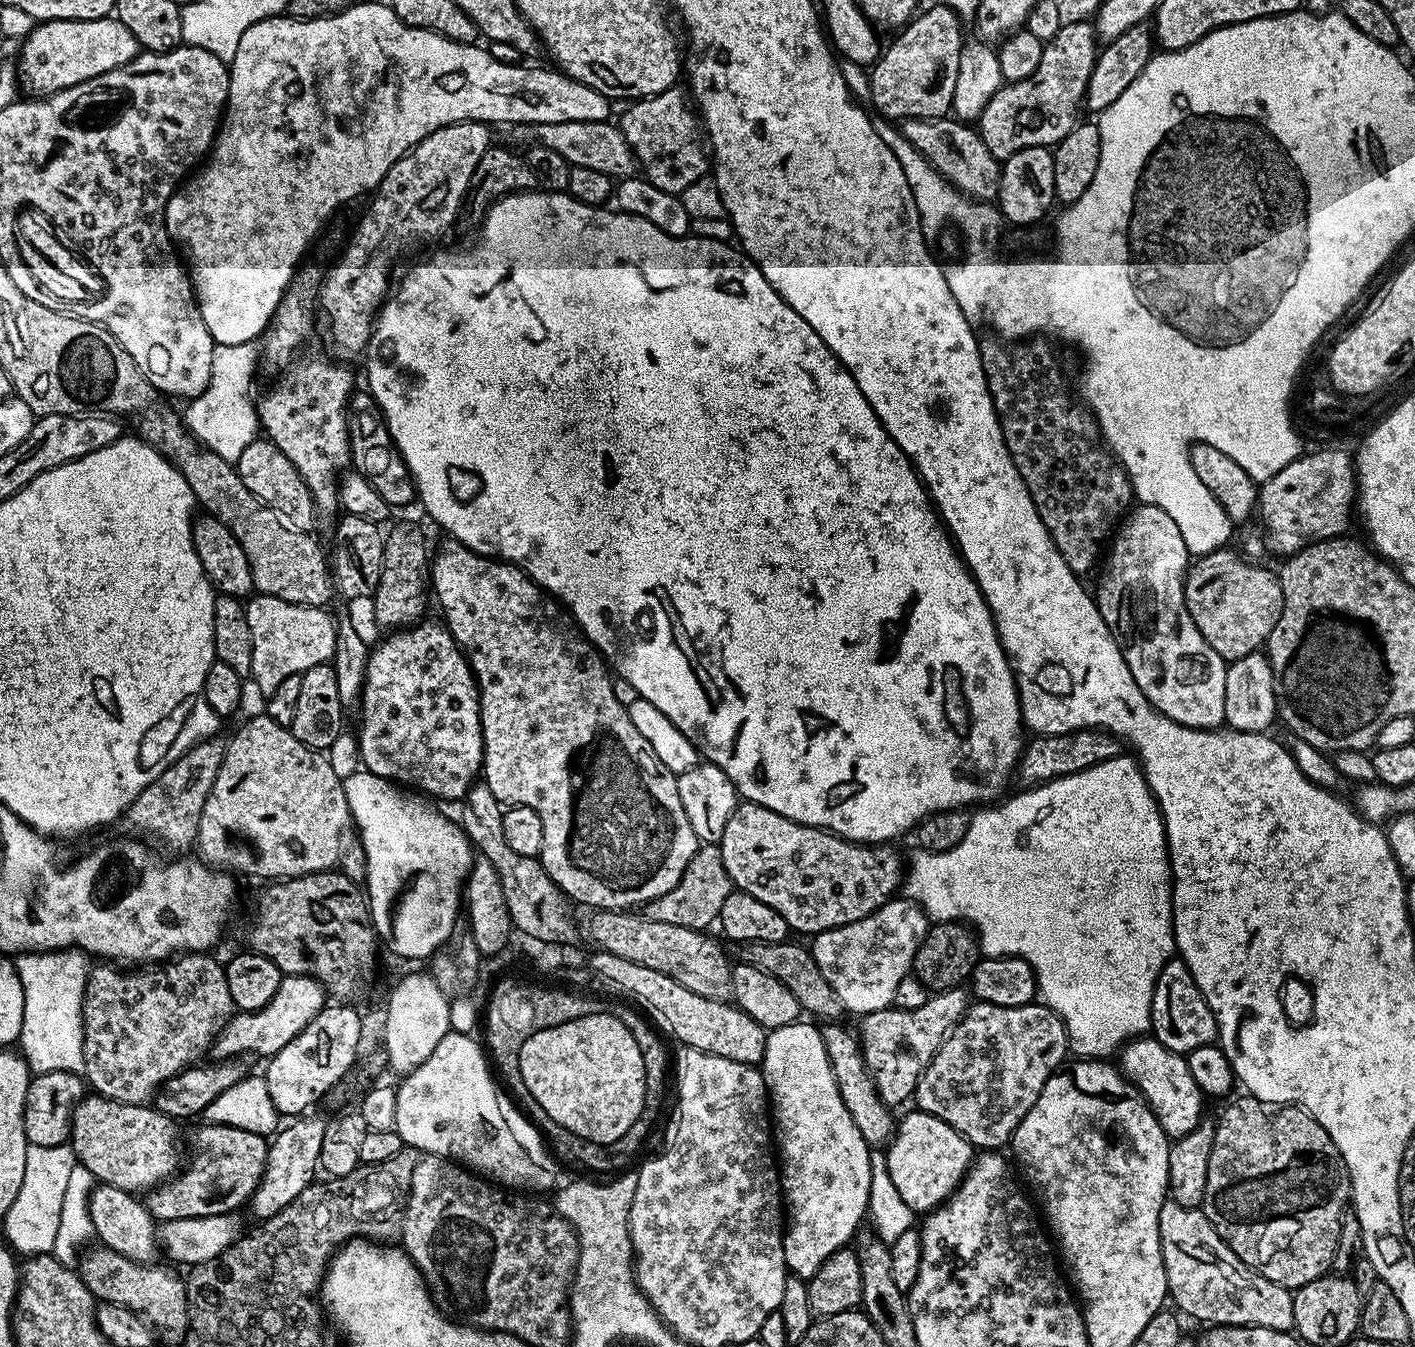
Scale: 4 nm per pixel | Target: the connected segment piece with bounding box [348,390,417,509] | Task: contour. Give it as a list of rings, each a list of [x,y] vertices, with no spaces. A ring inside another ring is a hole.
[[[367,390],[353,391],[348,399],[348,441],[352,451],[351,467],[368,479],[389,506],[396,509],[417,499],[412,475],[404,465],[404,459],[393,447],[392,435],[384,425],[384,415],[376,405],[372,393]]]

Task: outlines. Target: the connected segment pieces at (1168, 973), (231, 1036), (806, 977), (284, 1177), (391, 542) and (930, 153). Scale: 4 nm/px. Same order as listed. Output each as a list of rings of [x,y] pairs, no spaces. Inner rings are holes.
[[[1179,958],[1168,960],[1156,979],[1150,1032],[1155,1040],[1166,1046],[1166,1050],[1181,1054],[1198,1050],[1198,1046],[1217,1043],[1216,1016],[1204,1000],[1202,990],[1198,990],[1190,970]]]
[[[284,976],[278,986],[278,994],[266,1006],[257,1012],[237,1011],[225,1024],[220,1035],[211,1045],[210,1052],[217,1061],[243,1057],[243,1052],[257,1052],[263,1058],[271,1058],[275,1052],[282,1050],[308,1023],[326,1007],[324,988],[309,976]]]
[[[787,939],[781,944],[741,944],[738,948],[739,959],[743,963],[778,978],[778,982],[782,982],[782,986],[786,986],[786,990],[790,990],[790,994],[794,994],[794,998],[798,998],[801,1009],[807,1015],[809,1012],[810,1015],[817,1016],[817,1018],[812,1018],[820,1022],[839,1021],[840,1015],[845,1015],[845,1008],[835,996],[834,990],[830,988],[829,982],[826,982],[822,976],[818,962],[815,961],[807,947],[803,948],[800,944],[792,943],[791,939]]]
[[[306,1114],[296,1119],[293,1119],[284,1130],[279,1129],[275,1136],[271,1139],[267,1154],[267,1166],[264,1170],[263,1178],[260,1180],[258,1187],[251,1196],[249,1201],[249,1209],[252,1208],[255,1219],[268,1219],[273,1217],[278,1210],[284,1209],[298,1196],[302,1194],[302,1190],[306,1186],[315,1181],[315,1172],[318,1172],[320,1154],[322,1148],[322,1139],[324,1137],[324,1130],[327,1119],[322,1116],[312,1116],[313,1114]]]
[[[396,528],[391,533],[390,531],[385,535],[384,538],[384,557],[382,558],[382,570],[380,571],[380,577],[378,578],[378,586],[375,592],[370,597],[370,603],[372,603],[372,616],[381,624],[382,627],[388,628],[384,630],[399,630],[401,628],[409,627],[421,619],[425,615],[423,604],[424,604],[424,588],[426,592],[426,585],[430,580],[430,552],[424,549],[424,540],[420,537],[420,532],[416,528]]]
[[[955,118],[905,120],[902,131],[910,146],[921,152],[938,170],[938,174],[956,187],[957,192],[977,202],[992,202],[999,197],[1001,161],[996,160],[990,150],[986,150],[986,142],[982,142],[975,127]]]

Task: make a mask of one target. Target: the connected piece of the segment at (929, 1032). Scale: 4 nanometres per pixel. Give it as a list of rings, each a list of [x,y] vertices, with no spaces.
[[[963,987],[948,988],[927,997],[921,1008],[896,1008],[889,1006],[862,1016],[858,1039],[864,1054],[864,1065],[874,1081],[881,1104],[897,1106],[913,1099],[916,1087],[940,1043],[955,1028],[970,1007],[970,996]]]

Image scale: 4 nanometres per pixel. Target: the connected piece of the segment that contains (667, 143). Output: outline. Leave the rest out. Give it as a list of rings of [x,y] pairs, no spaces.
[[[673,86],[657,96],[645,96],[625,108],[628,109],[624,117],[618,120],[618,127],[624,131],[626,142],[636,155],[636,163],[644,179],[658,186],[658,190],[680,194],[692,182],[706,176],[710,168],[706,136],[702,131],[702,121],[686,99],[683,87]]]

